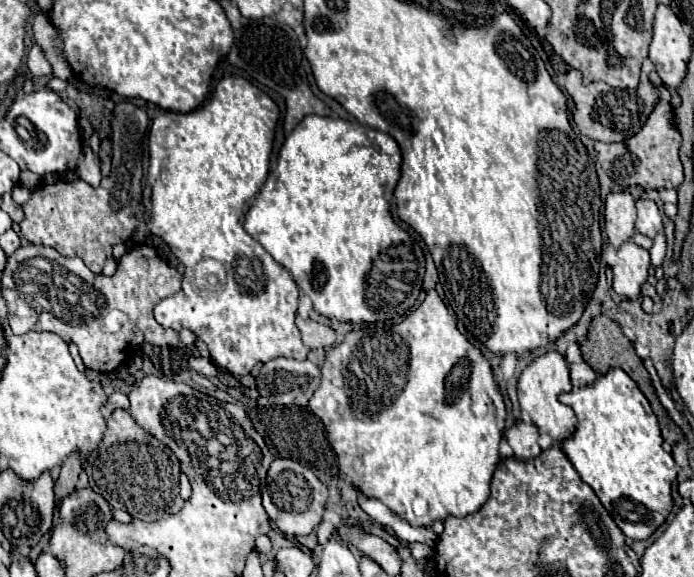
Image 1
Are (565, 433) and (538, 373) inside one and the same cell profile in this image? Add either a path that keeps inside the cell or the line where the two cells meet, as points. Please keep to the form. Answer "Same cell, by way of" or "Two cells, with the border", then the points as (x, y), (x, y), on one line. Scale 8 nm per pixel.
Same cell, by way of (555, 427), (536, 391)

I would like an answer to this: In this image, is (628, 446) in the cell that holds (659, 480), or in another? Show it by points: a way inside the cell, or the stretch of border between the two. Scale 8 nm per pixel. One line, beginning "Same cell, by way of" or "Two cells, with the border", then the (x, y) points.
Same cell, by way of (654, 483), (635, 468)

